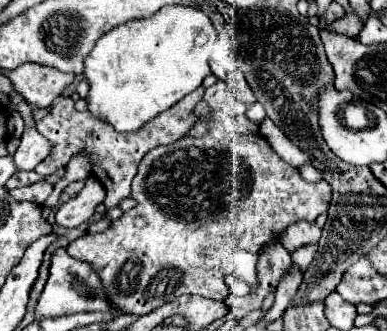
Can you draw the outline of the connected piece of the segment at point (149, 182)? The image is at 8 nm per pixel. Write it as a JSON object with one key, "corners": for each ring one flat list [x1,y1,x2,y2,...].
{"corners":[[199,117,199,121,207,121,209,129,203,137,189,137,185,135,183,139,171,143,171,145,161,145,161,147,155,147,151,149,143,161,139,163,139,171,133,179,133,191,131,191,131,197,137,201,137,207,131,209,131,211,125,211,119,219,115,219,111,223,111,227,103,233,87,233,75,241,71,241,67,245,67,253,79,261,85,261,89,263,95,273,99,275,101,279,101,285,103,285,103,293,105,293,105,299,109,301,109,305,117,311,117,313,127,313,127,315,147,315,151,313,153,309,157,309,159,305,165,305,167,301,179,297,179,295,185,295,185,293,191,293,191,295,201,295,201,297,207,297,207,299,225,299,227,293,229,293,229,287,225,283,225,277,223,277,223,261,233,255,235,251,243,249,243,251,261,251,261,247,267,243,267,241,275,241,279,239,279,235,293,223,301,221,301,219,307,219,307,221,315,221,323,211,325,211,325,197,331,195,331,185,327,185,327,181,317,181,317,183,307,183,299,169,291,167,289,163,285,163,275,151,273,147,261,137,261,135,239,135,239,133,229,133,225,131,225,127,211,119,211,117]]}

